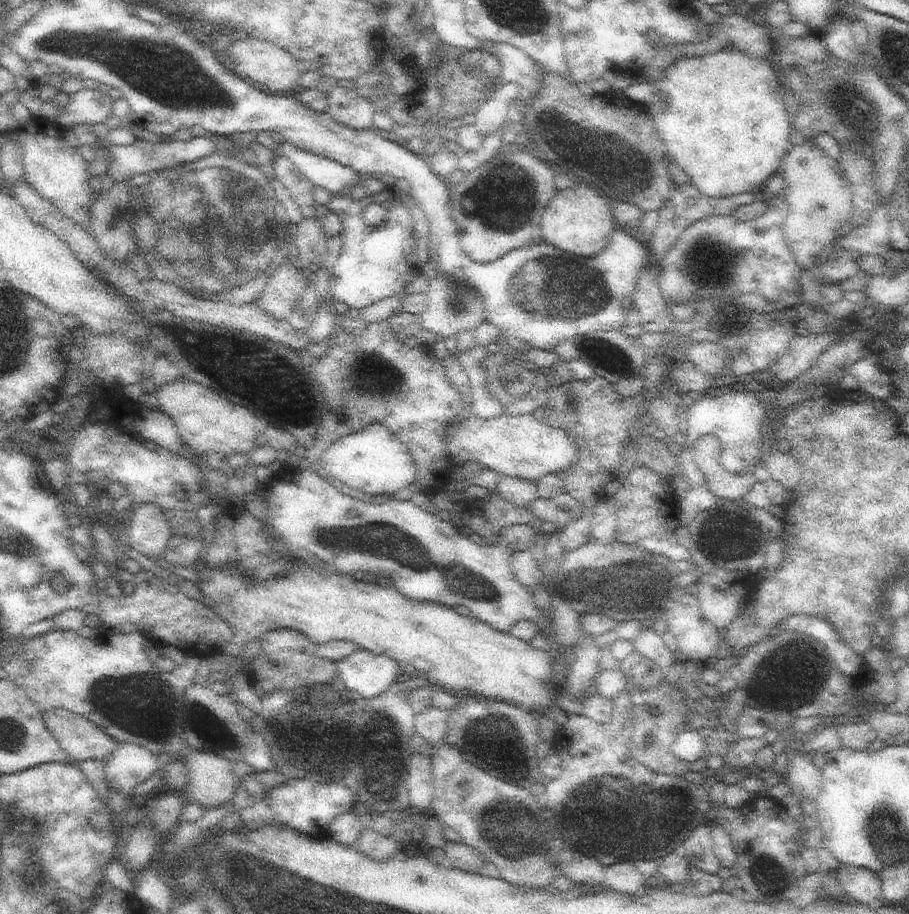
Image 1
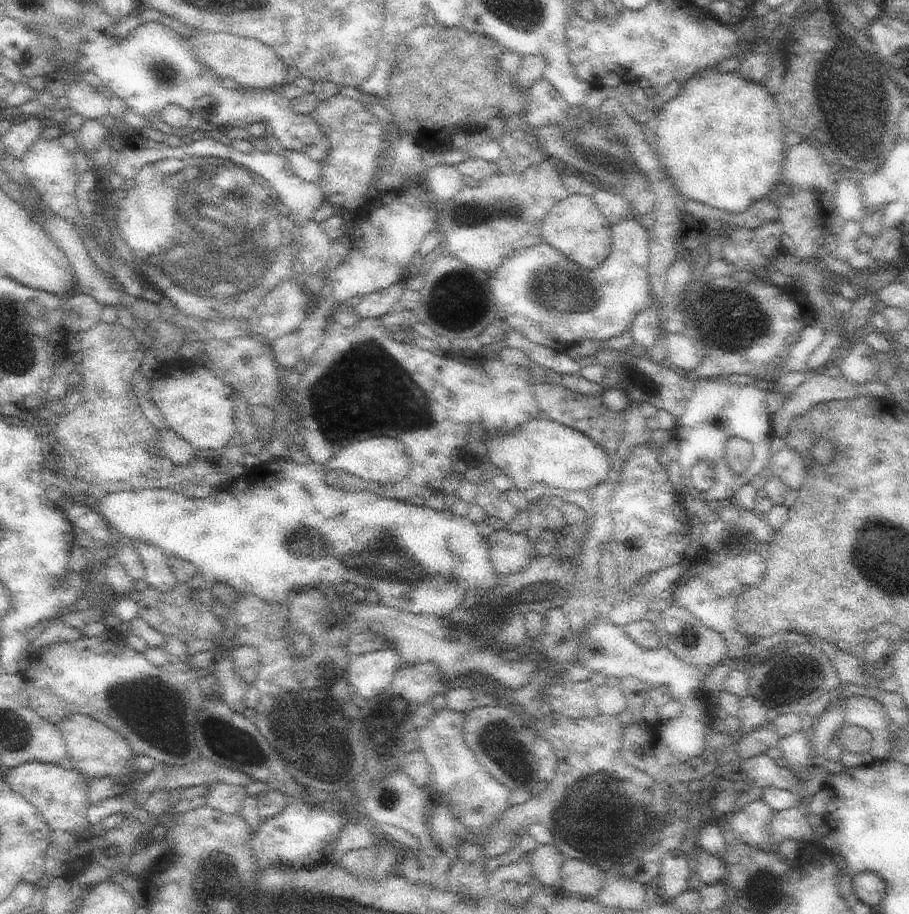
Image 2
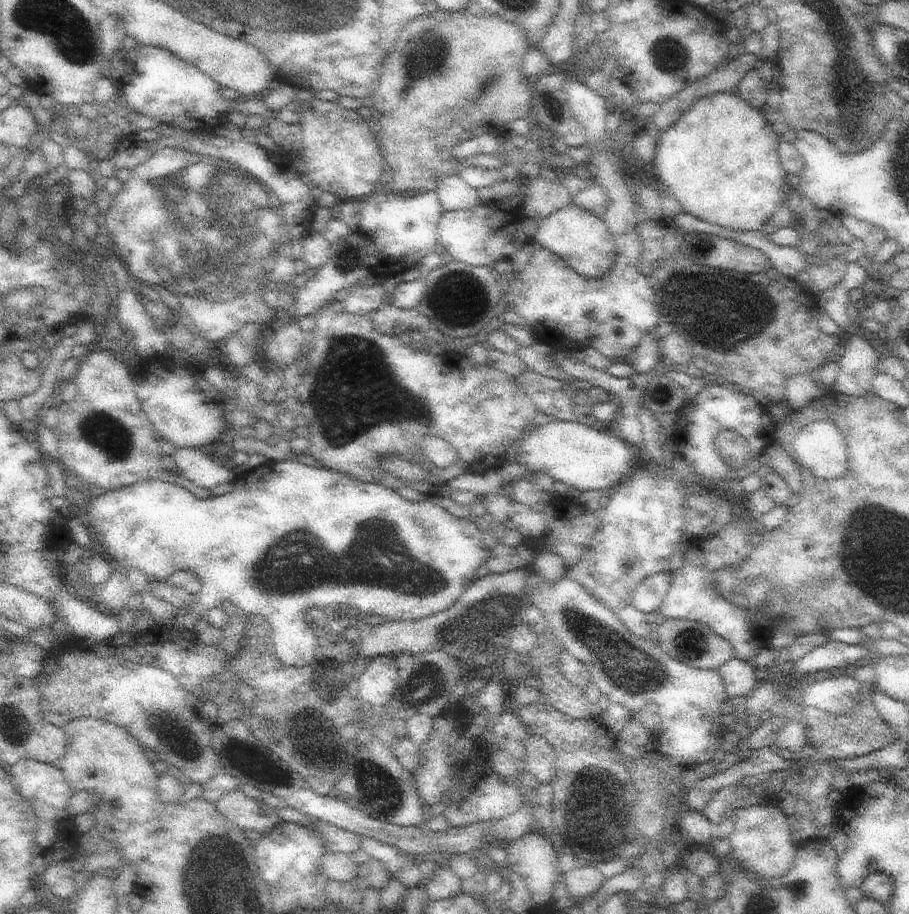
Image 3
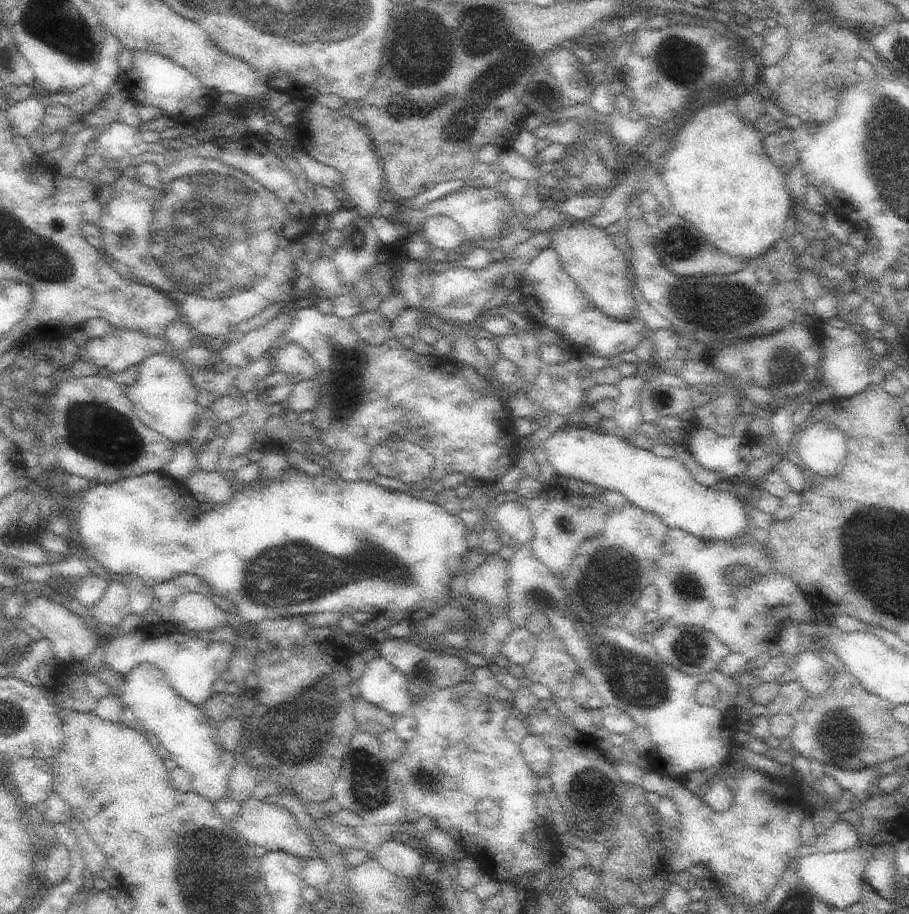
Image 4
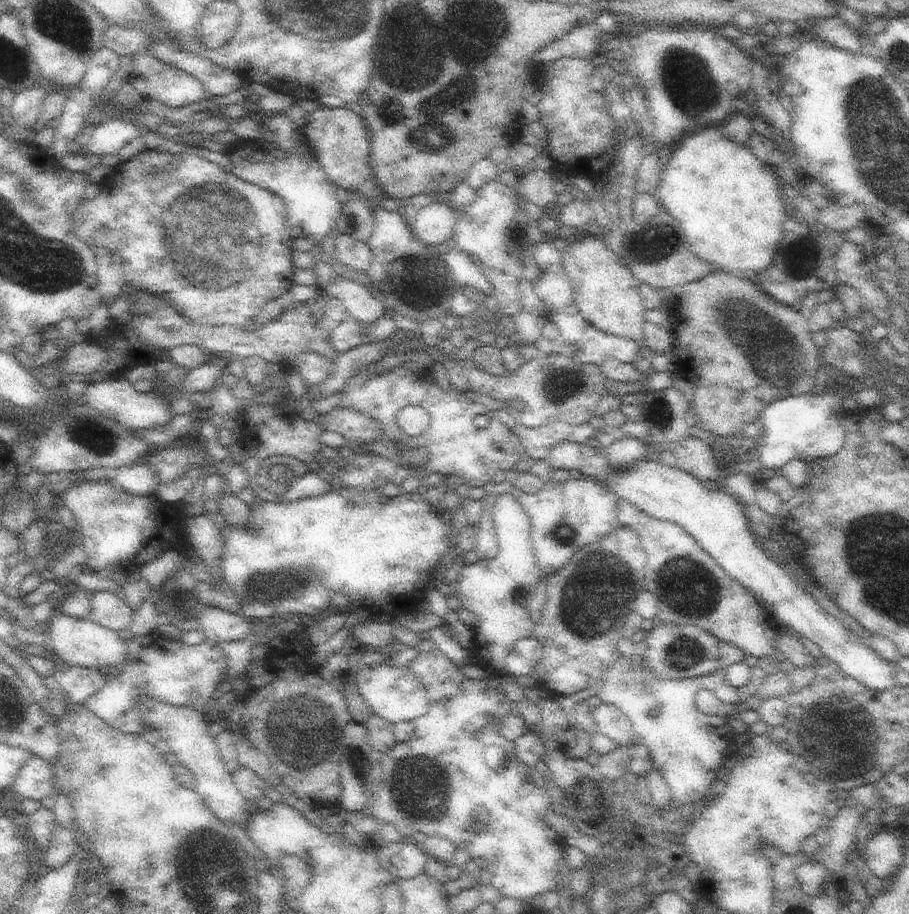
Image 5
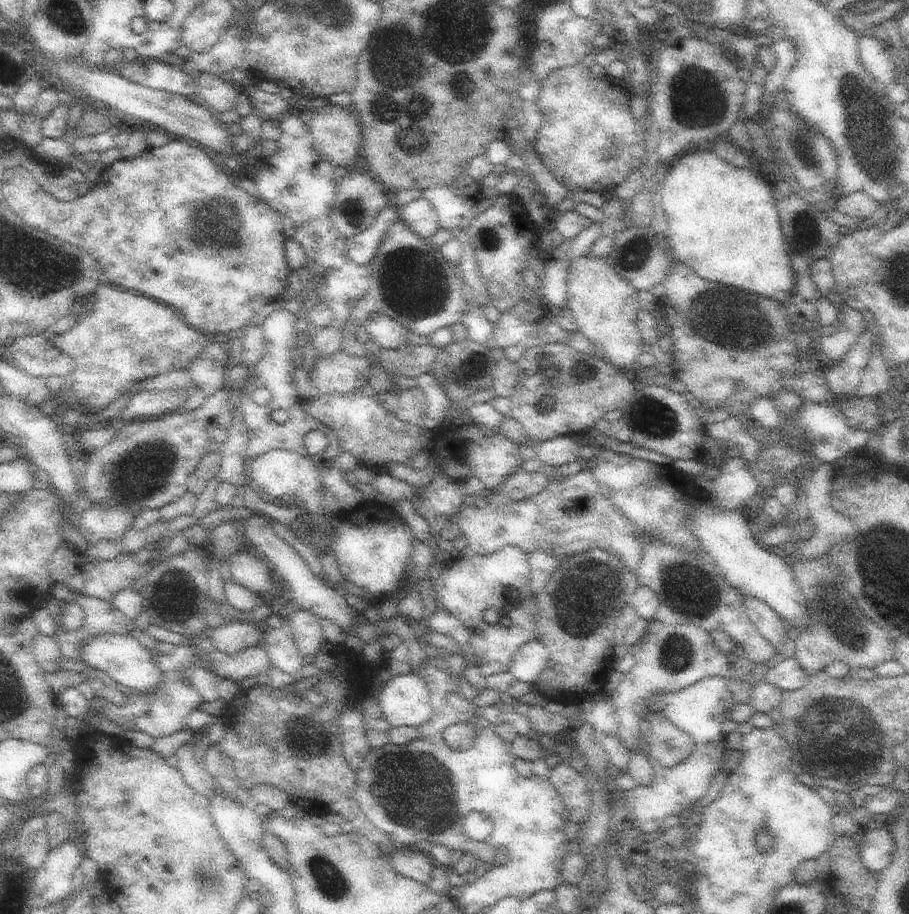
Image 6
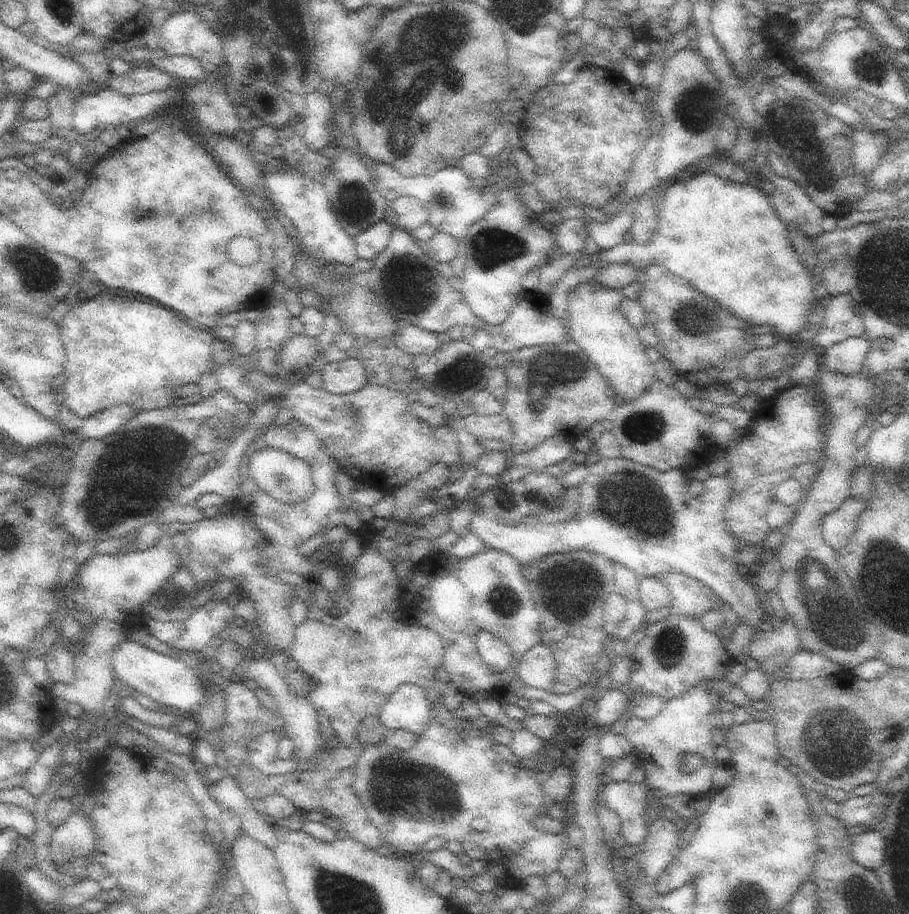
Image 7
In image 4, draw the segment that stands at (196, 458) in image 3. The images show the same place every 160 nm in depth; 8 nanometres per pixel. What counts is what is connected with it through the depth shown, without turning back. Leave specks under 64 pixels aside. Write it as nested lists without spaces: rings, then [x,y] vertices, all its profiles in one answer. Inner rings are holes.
[[[198,467],[192,474],[181,478],[190,493],[201,504],[213,502],[215,505],[231,501],[235,491],[232,489],[230,475],[216,471],[206,471]]]

